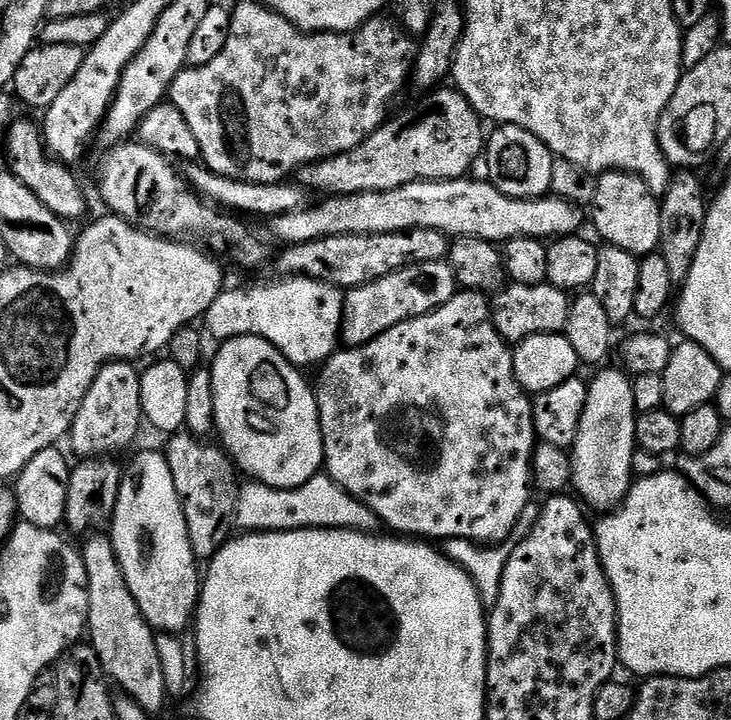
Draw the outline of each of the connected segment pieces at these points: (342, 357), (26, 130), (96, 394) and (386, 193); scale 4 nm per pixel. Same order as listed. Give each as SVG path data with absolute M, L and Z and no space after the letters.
M457 291L456 297L446 302L446 306L435 308L425 316L415 316L412 320L402 322L368 344L357 348L345 347L333 352L324 361L319 372L320 377L314 380L314 391L320 411L326 475L335 484L342 486L342 490L358 498L358 502L366 505L378 517L381 525L389 524L393 533L403 534L408 538L427 538L432 542L466 538L474 541L477 546L503 545L504 539L515 533L518 518L534 496L532 451L536 449L538 437L532 417L532 400L516 380L512 348L494 326L490 300L485 293Z
M17 118L9 124L6 139L8 139L9 164L7 167L12 175L19 178L61 220L73 222L72 220L82 219L84 211L88 208L88 200L84 197L79 182L72 177L73 169L53 160L48 155L48 147L44 144L41 125L37 121L35 124L32 120Z
M109 362L94 378L82 406L72 423L70 441L80 458L104 458L109 454L120 454L136 440L142 425L141 373L132 362Z
M465 178L463 180L419 180L413 184L406 186L398 186L398 190L382 190L381 192L363 192L362 194L354 194L353 196L334 196L331 198L321 199L321 204L313 203L306 208L299 208L297 212L287 212L281 216L271 217L270 224L272 224L272 232L281 240L281 245L287 246L290 244L305 244L306 242L314 242L322 238L330 238L331 236L373 236L374 234L390 234L391 232L405 232L406 230L414 230L415 228L425 228L426 230L438 230L444 233L449 238L457 236L469 236L470 238L482 238L483 240L490 240L493 242L507 242L514 238L534 238L535 240L542 240L545 242L551 241L553 238L562 236L574 236L581 231L584 220L586 224L585 213L570 202L562 202L557 196L551 194L546 196L539 196L537 200L519 200L518 198L510 198L506 194L502 194L496 187L488 183L487 179L480 178L480 180L472 180L473 178Z

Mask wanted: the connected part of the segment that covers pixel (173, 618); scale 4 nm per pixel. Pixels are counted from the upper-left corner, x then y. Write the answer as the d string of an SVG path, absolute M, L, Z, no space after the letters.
M163 451L140 452L133 458L132 465L123 469L123 474L124 481L120 484L116 512L110 525L110 539L122 566L126 586L130 586L134 602L138 602L142 614L157 633L180 634L187 624L189 627L193 623L200 602L202 572L196 569L198 561L190 546L190 534L174 486L174 474L170 474L170 462L166 462Z

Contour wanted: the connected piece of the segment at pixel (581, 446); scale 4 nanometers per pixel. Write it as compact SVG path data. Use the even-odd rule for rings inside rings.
M605 367L588 384L586 410L582 410L582 422L578 426L578 438L573 442L572 483L575 495L589 509L597 508L600 514L607 514L623 504L628 489L634 483L631 459L636 447L636 417L632 393L632 380L619 367Z

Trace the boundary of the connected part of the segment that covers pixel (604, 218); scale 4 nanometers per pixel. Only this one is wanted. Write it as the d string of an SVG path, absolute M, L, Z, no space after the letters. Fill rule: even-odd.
M605 172L598 179L598 190L590 208L590 220L596 223L596 232L604 239L605 245L621 248L638 257L651 256L659 249L662 234L660 202L654 193L642 182L640 176L632 172Z

